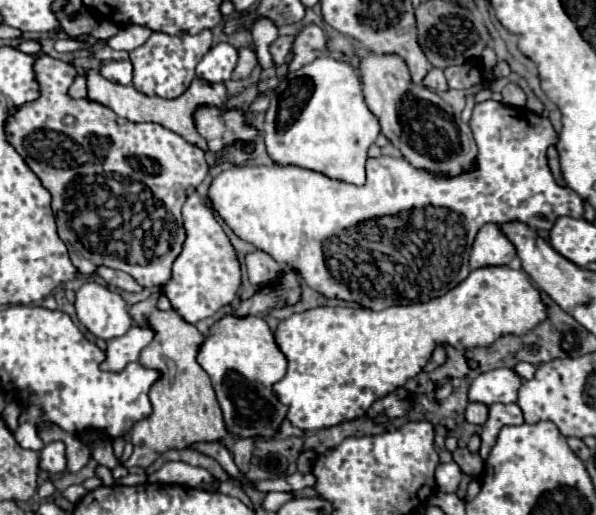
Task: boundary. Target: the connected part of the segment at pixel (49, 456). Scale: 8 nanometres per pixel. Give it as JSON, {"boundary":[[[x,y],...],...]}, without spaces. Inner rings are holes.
{"boundary":[[[49,442],[39,452],[39,470],[47,474],[61,474],[65,470],[65,444],[63,442]]]}

